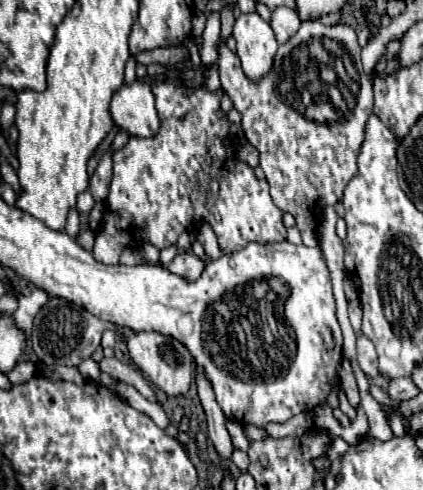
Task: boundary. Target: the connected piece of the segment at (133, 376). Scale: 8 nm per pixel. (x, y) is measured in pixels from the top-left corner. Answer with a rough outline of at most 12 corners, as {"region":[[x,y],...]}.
{"region":[[117,359],[99,361],[103,373],[133,385],[149,401],[157,401],[135,367]]}

